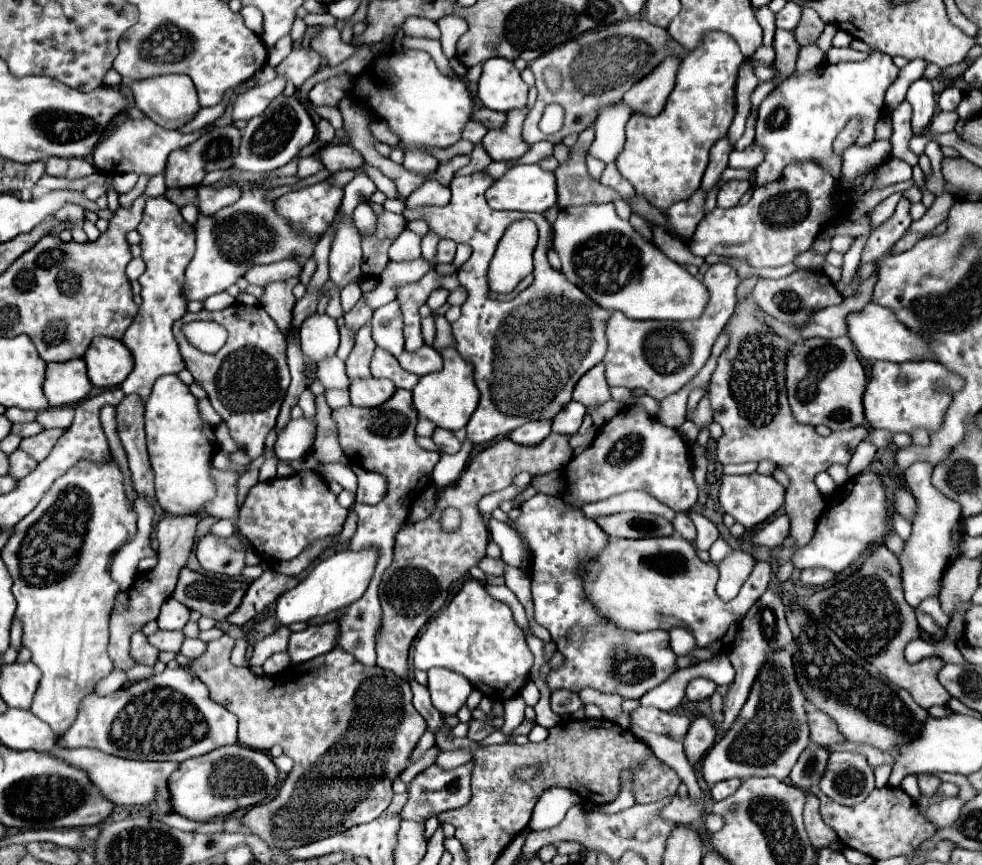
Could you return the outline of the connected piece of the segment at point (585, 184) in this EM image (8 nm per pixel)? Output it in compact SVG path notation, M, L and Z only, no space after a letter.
M592 125L578 137L574 147L570 149L570 161L562 165L562 181L564 187L558 191L558 207L564 209L568 205L588 205L588 203L608 203L618 199L618 195L600 185L600 181L594 181L586 171L586 149L592 143Z

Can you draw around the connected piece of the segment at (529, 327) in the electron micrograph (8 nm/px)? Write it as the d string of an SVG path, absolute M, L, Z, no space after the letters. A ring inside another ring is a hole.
M474 173L468 177L454 177L450 189L452 199L446 207L424 207L418 211L404 209L406 219L424 219L428 221L428 227L436 231L440 238L452 239L456 243L470 245L472 257L457 270L460 285L468 291L468 297L462 305L462 315L456 323L452 323L452 333L456 339L456 351L464 355L464 361L474 365L474 381L480 391L480 401L476 411L472 413L466 429L468 439L476 445L488 443L500 437L506 437L512 429L518 429L520 425L534 421L534 419L546 419L552 421L560 409L572 399L572 389L578 383L578 379L598 365L606 353L606 319L610 317L610 311L598 307L588 295L584 295L576 285L572 285L564 275L548 263L546 251L550 247L550 233L552 225L540 215L540 213L518 213L518 211L496 211L492 209L484 193L494 181L486 173ZM518 219L532 219L540 231L540 239L534 253L534 283L518 293L512 301L494 301L490 299L490 287L488 287L488 268L496 251L500 237L504 235L506 225Z

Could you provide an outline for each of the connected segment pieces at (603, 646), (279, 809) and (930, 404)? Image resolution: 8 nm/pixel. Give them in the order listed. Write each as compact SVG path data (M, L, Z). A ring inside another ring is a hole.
M544 493L534 495L524 501L522 517L516 521L520 533L524 533L530 549L532 549L532 599L534 599L534 619L538 625L550 631L556 649L564 655L566 663L562 669L548 673L548 687L580 691L584 687L594 687L602 693L618 693L622 699L640 699L650 689L658 687L676 673L676 655L668 643L668 631L648 631L648 633L626 633L616 629L612 623L604 623L596 609L592 609L590 601L584 597L582 579L578 577L578 565L582 565L588 557L596 555L608 543L608 535L596 525L596 521L584 517L578 509L570 509L560 497L550 497Z
M228 635L210 641L206 653L194 659L190 669L206 683L210 697L238 717L240 743L260 751L280 745L284 755L294 761L294 769L280 783L278 795L268 803L254 805L242 817L244 827L260 835L270 847L292 849L378 817L392 801L392 781L406 769L410 751L426 731L426 721L412 707L410 683L378 665L360 665L360 661L352 659L340 647L304 665L290 665L278 675L256 677L248 667L234 667L230 663L232 647L234 639Z
M874 361L864 391L866 423L870 429L886 429L890 433L910 433L914 427L924 427L932 433L940 427L952 393L962 389L962 385L964 381L958 375L948 373L948 369L936 361ZM936 385L944 385L944 389L936 389Z

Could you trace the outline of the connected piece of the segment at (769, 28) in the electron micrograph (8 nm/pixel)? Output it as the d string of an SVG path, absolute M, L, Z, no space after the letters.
M762 7L762 9L756 11L756 19L758 19L760 27L764 29L764 45L770 47L774 43L774 31L776 31L774 21L776 21L776 17L768 7Z

